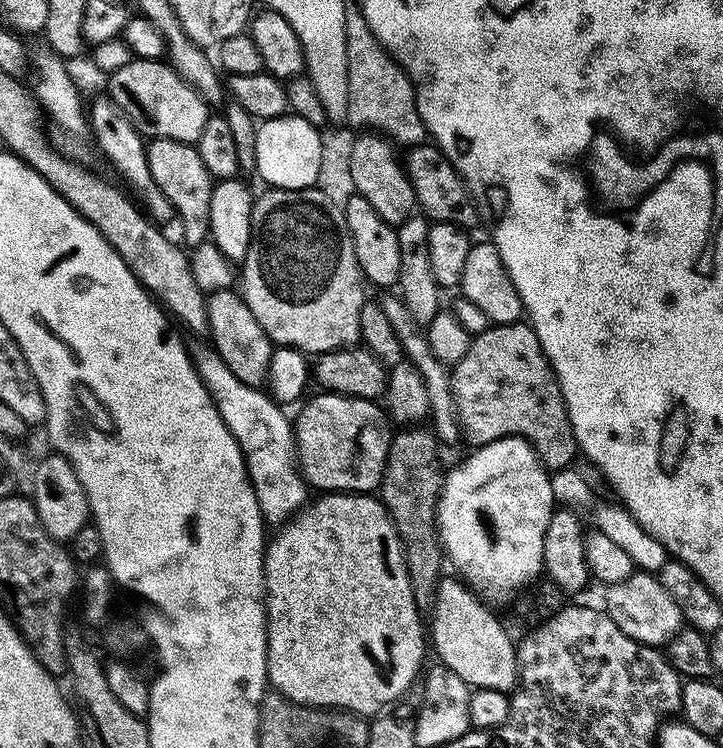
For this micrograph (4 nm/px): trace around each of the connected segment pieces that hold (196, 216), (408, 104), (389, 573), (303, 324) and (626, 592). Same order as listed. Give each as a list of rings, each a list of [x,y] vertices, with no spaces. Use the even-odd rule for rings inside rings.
[[[152,140],[147,145],[147,152],[154,182],[173,207],[175,219],[184,223],[183,243],[189,249],[209,243],[212,235],[210,202],[214,198],[214,181],[210,170],[206,170],[206,162],[202,162],[199,147],[173,140]]]
[[[359,10],[346,14],[346,50],[349,79],[350,109],[347,123],[356,130],[373,130],[399,142],[405,148],[427,143],[428,135],[418,113],[416,90],[403,68],[392,58],[366,22]]]
[[[324,494],[319,498],[321,500],[317,504],[309,503],[296,519],[288,521],[279,529],[266,548],[264,582],[268,610],[268,679],[277,693],[297,704],[311,705],[319,710],[347,710],[358,716],[372,718],[383,713],[387,704],[402,699],[411,690],[412,683],[424,664],[426,628],[420,625],[422,613],[416,606],[404,547],[396,527],[392,525],[388,509],[372,494]]]
[[[318,187],[304,189],[301,192],[268,190],[264,197],[257,199],[252,206],[252,245],[248,256],[242,262],[242,295],[250,310],[254,310],[254,318],[262,322],[265,337],[281,348],[292,348],[294,351],[307,354],[312,358],[327,356],[329,352],[351,350],[361,343],[360,319],[366,303],[364,288],[366,281],[364,271],[358,266],[358,254],[354,254],[354,238],[348,229],[344,210],[334,206],[333,202]]]
[[[637,571],[625,584],[615,585],[609,592],[612,593],[608,596],[607,614],[618,626],[618,630],[634,638],[634,642],[664,650],[686,628],[682,610],[678,610],[678,602],[666,594],[666,586],[662,586],[659,575]]]

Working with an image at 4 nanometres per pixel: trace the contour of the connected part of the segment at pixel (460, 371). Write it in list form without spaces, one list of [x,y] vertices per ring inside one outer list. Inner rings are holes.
[[[527,323],[492,326],[488,332],[475,337],[470,354],[466,354],[452,372],[452,389],[456,395],[456,406],[460,409],[463,435],[477,449],[500,439],[520,437],[532,444],[533,450],[552,474],[569,471],[575,465],[572,463],[576,456],[581,455],[580,443],[576,441],[574,426],[552,363],[542,350],[542,342],[538,342],[538,334]]]

